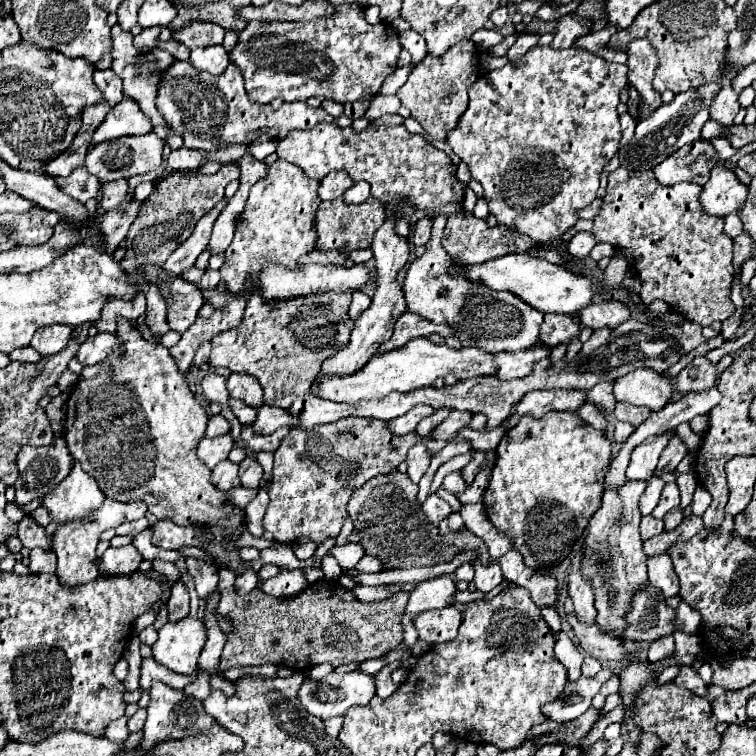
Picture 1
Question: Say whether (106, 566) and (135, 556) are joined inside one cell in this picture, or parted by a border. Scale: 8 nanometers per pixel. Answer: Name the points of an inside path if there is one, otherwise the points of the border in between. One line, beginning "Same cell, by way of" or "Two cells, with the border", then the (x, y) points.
Same cell, by way of (112, 562)

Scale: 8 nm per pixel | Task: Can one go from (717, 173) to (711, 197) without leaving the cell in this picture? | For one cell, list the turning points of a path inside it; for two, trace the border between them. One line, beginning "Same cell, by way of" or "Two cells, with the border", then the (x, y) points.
Same cell, by way of (716, 185)

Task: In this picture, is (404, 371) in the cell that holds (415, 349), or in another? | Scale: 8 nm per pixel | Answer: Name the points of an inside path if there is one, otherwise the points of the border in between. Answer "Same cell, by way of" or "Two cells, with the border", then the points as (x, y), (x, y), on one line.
Same cell, by way of (409, 360)

